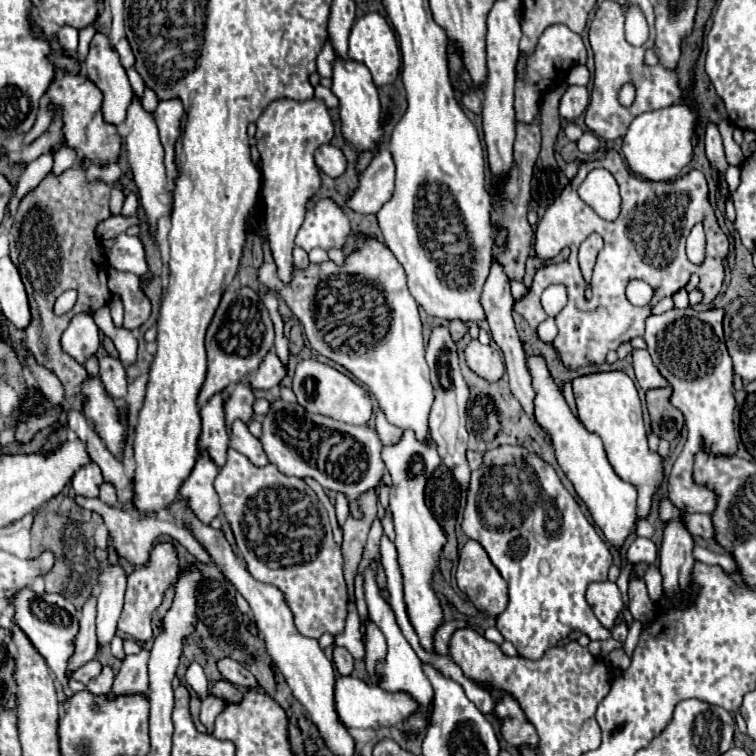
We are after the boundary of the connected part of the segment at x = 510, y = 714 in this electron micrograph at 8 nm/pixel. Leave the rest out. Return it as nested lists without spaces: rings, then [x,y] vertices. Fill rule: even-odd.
[[[496,692],[494,698],[496,698],[496,716],[500,720],[500,734],[516,748],[520,744],[530,744],[530,746],[538,744],[534,726],[526,720],[518,702],[512,696],[500,692]]]

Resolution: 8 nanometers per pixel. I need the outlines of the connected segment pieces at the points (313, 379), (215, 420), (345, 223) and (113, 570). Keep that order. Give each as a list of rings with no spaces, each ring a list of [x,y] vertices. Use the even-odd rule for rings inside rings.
[[[302,360],[296,366],[292,390],[298,398],[298,404],[304,406],[312,414],[324,414],[338,422],[346,422],[354,426],[366,424],[372,416],[372,402],[370,402],[368,392],[362,386],[358,386],[354,380],[350,380],[346,374],[318,360]]]
[[[224,392],[212,396],[208,404],[200,410],[202,416],[202,434],[198,438],[198,452],[208,452],[210,460],[222,468],[226,462],[228,432],[224,424]]]
[[[320,198],[306,212],[306,220],[296,236],[296,246],[310,252],[312,248],[344,248],[350,236],[350,220],[344,210],[330,198]]]
[[[96,550],[96,558],[100,560],[100,564],[104,564],[104,572],[100,574],[100,590],[102,594],[98,594],[98,604],[96,604],[96,638],[98,638],[98,648],[102,648],[104,644],[108,644],[114,636],[116,636],[116,622],[118,616],[122,612],[122,600],[124,600],[124,590],[126,590],[126,576],[124,576],[124,568],[118,566],[108,566],[106,564],[106,550]]]

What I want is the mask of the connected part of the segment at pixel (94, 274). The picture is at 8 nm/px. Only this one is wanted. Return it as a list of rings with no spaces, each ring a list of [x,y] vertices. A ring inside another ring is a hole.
[[[80,162],[68,168],[62,174],[50,172],[32,192],[28,192],[18,210],[12,216],[12,228],[8,232],[10,238],[10,260],[20,270],[22,282],[34,290],[34,298],[40,310],[40,326],[42,326],[42,346],[46,348],[46,356],[54,362],[54,374],[66,388],[66,396],[72,398],[78,392],[80,382],[87,376],[84,366],[63,352],[60,336],[74,314],[88,312],[94,314],[100,306],[110,300],[110,292],[106,286],[108,268],[98,254],[100,240],[96,238],[98,222],[110,218],[110,186],[96,180],[86,180],[86,166]],[[66,290],[78,290],[76,306],[62,314],[54,314],[54,302]]]

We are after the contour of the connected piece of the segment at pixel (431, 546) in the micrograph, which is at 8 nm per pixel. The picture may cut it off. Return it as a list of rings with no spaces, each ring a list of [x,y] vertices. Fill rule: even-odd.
[[[406,430],[402,440],[396,446],[386,446],[382,452],[382,460],[392,476],[392,486],[390,486],[390,512],[394,516],[394,546],[398,550],[398,566],[402,572],[402,584],[404,584],[404,602],[408,610],[410,624],[414,626],[420,646],[426,652],[434,654],[434,634],[442,626],[444,614],[440,600],[434,592],[434,574],[438,572],[438,562],[440,562],[440,552],[446,544],[444,530],[440,524],[434,520],[432,512],[428,510],[424,502],[424,488],[430,478],[430,474],[440,466],[440,456],[436,448],[428,448],[420,444],[414,436],[414,432]],[[420,456],[424,462],[424,470],[418,476],[410,476],[410,462]]]

